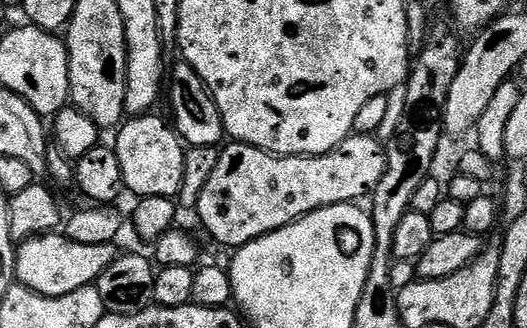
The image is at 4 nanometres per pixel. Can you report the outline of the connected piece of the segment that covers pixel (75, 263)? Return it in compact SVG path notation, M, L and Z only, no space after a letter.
M64 234L36 236L24 240L17 248L16 283L43 296L61 296L71 294L81 287L96 285L97 280L115 262L119 255L116 243L103 246L83 246Z

